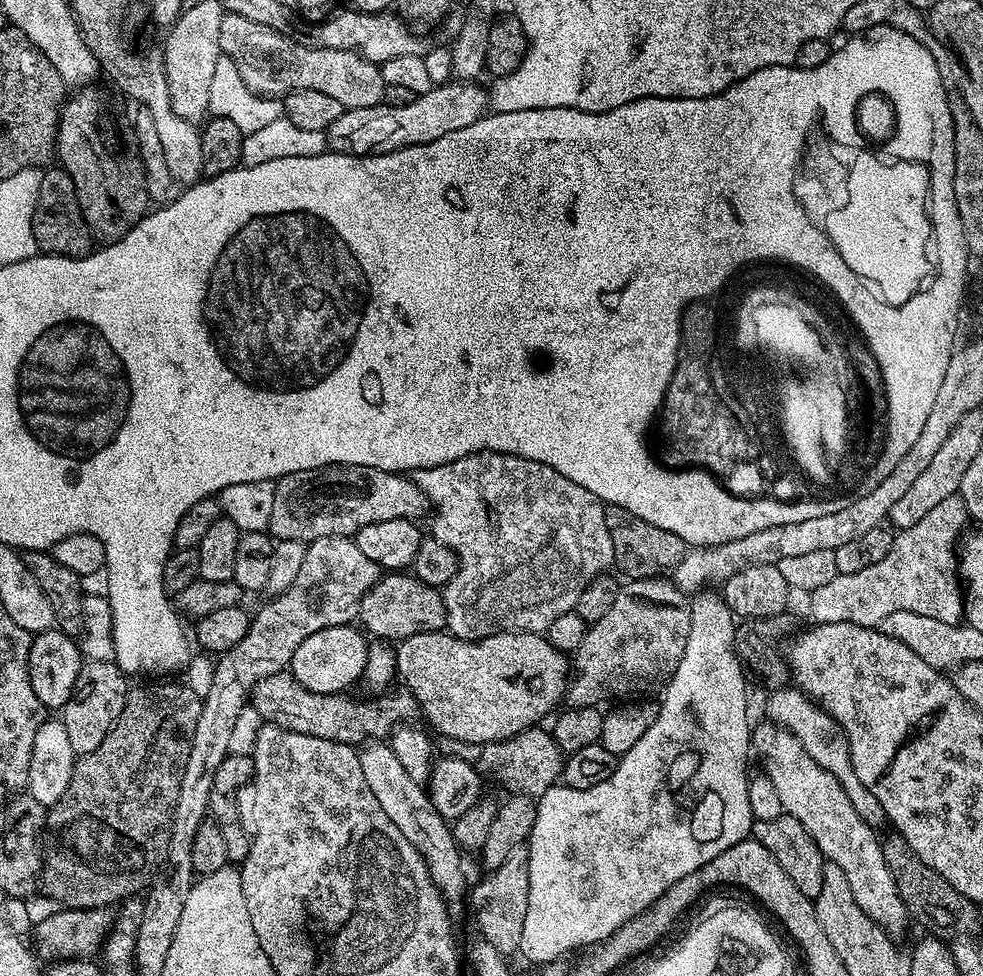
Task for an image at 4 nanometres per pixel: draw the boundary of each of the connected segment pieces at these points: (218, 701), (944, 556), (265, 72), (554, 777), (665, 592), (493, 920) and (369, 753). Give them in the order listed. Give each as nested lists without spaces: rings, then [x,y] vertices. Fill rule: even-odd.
[[[350,536],[318,538],[308,544],[306,558],[298,578],[289,588],[271,597],[265,608],[260,608],[248,621],[246,638],[234,646],[234,650],[223,653],[212,672],[208,693],[202,696],[202,714],[198,726],[194,726],[194,738],[190,746],[190,758],[186,762],[185,779],[193,780],[194,788],[182,792],[182,802],[210,802],[210,785],[218,766],[230,755],[230,737],[234,721],[249,703],[252,687],[270,674],[285,671],[291,665],[294,650],[310,634],[330,626],[352,624],[359,617],[360,603],[366,593],[377,584],[382,575],[380,565],[370,562],[362,550],[358,550],[355,539]]]
[[[959,495],[938,502],[926,518],[897,531],[894,546],[890,546],[890,554],[886,554],[882,562],[858,570],[858,574],[838,574],[826,582],[826,586],[818,586],[818,590],[810,593],[807,600],[811,619],[818,624],[850,622],[874,628],[886,614],[894,614],[894,610],[914,610],[914,614],[926,614],[938,618],[938,622],[961,623],[966,616],[966,596],[962,584],[956,581],[956,572],[958,541],[965,531],[964,520],[966,511]]]
[[[233,12],[224,15],[219,33],[221,53],[232,59],[234,66],[238,66],[238,74],[242,74],[242,82],[259,96],[283,98],[294,90],[318,90],[342,102],[346,110],[374,106],[383,101],[385,83],[380,65],[370,63],[356,52],[307,48],[290,36],[258,26],[258,22]]]
[[[544,726],[527,728],[517,736],[496,744],[467,744],[447,738],[439,742],[440,752],[445,757],[456,757],[475,765],[477,772],[485,777],[493,776],[508,794],[538,798],[546,790],[557,787],[564,774],[566,753],[560,749],[558,742],[554,742],[551,731]]]
[[[649,578],[646,580],[628,580],[614,598],[610,610],[602,614],[588,626],[582,646],[574,653],[574,678],[568,681],[566,704],[570,708],[594,708],[604,706],[607,700],[624,702],[636,698],[639,692],[659,689],[672,679],[678,662],[686,650],[686,638],[690,638],[690,614],[692,609],[685,593],[668,578]]]
[[[527,847],[514,850],[498,870],[481,875],[481,880],[471,885],[470,900],[476,907],[476,924],[480,927],[483,943],[494,946],[500,955],[508,958],[519,953],[522,942],[522,926],[526,923],[526,906],[530,898],[530,874],[528,873]]]
[[[369,742],[359,749],[359,753],[366,786],[370,786],[374,798],[378,798],[378,806],[382,806],[386,818],[390,818],[398,826],[398,830],[402,830],[410,846],[414,846],[414,850],[422,854],[430,878],[441,896],[449,905],[455,906],[463,896],[465,899],[470,888],[470,879],[464,873],[465,857],[452,837],[449,821],[435,809],[425,785],[406,774],[406,769],[402,767],[402,762],[398,762],[398,754],[394,754],[391,743]]]

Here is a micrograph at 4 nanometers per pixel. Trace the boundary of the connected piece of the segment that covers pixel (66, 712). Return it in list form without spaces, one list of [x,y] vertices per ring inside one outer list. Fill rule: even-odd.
[[[97,660],[81,663],[76,688],[62,709],[66,734],[70,738],[70,746],[75,750],[77,757],[90,754],[98,750],[98,746],[102,746],[102,738],[106,738],[106,734],[116,725],[116,720],[122,714],[129,691],[129,677],[116,663]]]

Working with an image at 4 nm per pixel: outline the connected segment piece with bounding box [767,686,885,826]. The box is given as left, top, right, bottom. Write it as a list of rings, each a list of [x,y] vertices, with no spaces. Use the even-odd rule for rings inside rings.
[[[784,686],[773,691],[769,696],[772,697],[768,700],[767,719],[771,723],[780,725],[781,728],[786,728],[790,734],[794,734],[794,738],[798,738],[806,754],[810,754],[810,758],[814,758],[814,762],[818,762],[822,770],[838,778],[838,782],[846,790],[846,798],[850,798],[854,810],[858,810],[858,814],[867,824],[883,825],[884,811],[878,798],[874,798],[874,794],[870,794],[870,790],[866,790],[859,778],[852,773],[852,762],[848,757],[848,737],[844,735],[836,719],[829,712],[825,712],[816,701],[805,696],[799,687]]]

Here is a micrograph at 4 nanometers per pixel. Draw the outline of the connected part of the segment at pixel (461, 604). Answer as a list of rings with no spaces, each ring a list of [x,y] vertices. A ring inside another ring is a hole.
[[[471,452],[466,458],[458,458],[454,462],[446,462],[433,468],[419,468],[414,479],[434,509],[430,536],[442,542],[458,557],[456,573],[447,584],[443,585],[442,595],[446,606],[446,628],[459,640],[485,640],[499,632],[538,632],[547,633],[550,622],[558,618],[558,614],[573,611],[582,598],[582,590],[594,582],[594,578],[605,575],[614,564],[614,542],[610,542],[610,530],[606,530],[605,503],[590,494],[586,486],[578,486],[578,482],[570,482],[566,474],[558,474],[554,466],[546,466],[542,462],[534,462],[530,458],[522,458],[505,452]]]

